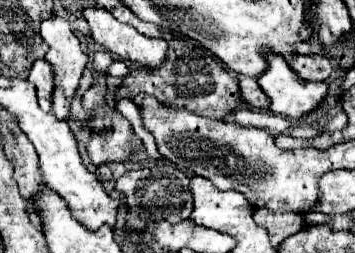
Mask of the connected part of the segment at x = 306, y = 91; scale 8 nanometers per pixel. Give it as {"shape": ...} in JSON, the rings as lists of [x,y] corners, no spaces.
{"shape":[[[266,50],[264,52],[266,64],[268,68],[258,76],[258,86],[264,90],[264,94],[270,100],[270,110],[276,114],[284,114],[288,118],[300,118],[304,114],[308,114],[312,108],[316,108],[322,98],[328,92],[328,84],[326,82],[306,82],[300,76],[296,76],[296,72],[288,66],[288,62],[284,60],[284,56]]]}

